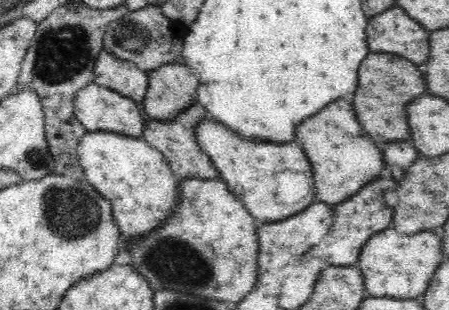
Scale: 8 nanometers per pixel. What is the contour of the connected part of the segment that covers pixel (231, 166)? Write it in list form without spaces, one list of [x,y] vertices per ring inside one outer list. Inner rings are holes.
[[[210,116],[202,119],[194,131],[197,143],[208,153],[218,176],[241,199],[258,224],[288,219],[316,202],[312,166],[296,142],[276,144],[246,140]]]

